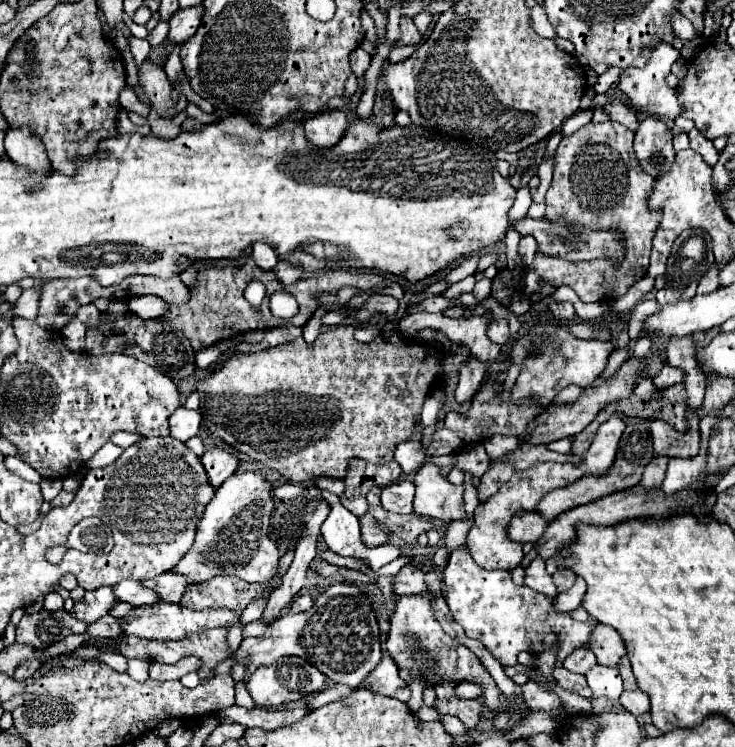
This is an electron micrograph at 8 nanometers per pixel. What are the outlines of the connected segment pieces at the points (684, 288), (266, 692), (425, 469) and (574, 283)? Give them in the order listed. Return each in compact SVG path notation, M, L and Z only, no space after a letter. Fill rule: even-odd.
M701 229L683 231L677 237L667 261L667 285L657 291L659 307L693 299L699 279L709 271L713 261L711 237ZM691 237L699 237L703 245L685 245Z
M283 657L277 659L271 665L261 665L255 669L253 677L249 677L247 681L247 691L253 697L257 707L279 707L283 703L289 701L299 701L311 693L323 691L325 685L325 675L319 673L313 665L309 665L305 659L301 657Z
M425 463L411 479L417 487L413 501L413 511L417 515L441 519L445 523L467 517L463 509L463 487L443 479L437 465Z
M615 121L587 123L579 131L563 137L557 153L557 165L551 187L545 195L547 217L565 217L573 225L589 229L617 229L625 235L625 259L623 265L615 267L607 259L567 263L557 257L535 255L535 271L543 281L561 287L569 285L581 301L613 301L627 293L627 289L647 275L651 241L661 221L661 211L651 211L647 201L655 179L647 175L633 151L633 133Z

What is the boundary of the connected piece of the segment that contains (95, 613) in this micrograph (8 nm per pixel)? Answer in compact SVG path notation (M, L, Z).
M101 587L97 591L87 591L83 599L75 601L71 615L83 623L93 623L97 619L101 619L103 615L109 613L111 605L117 599L113 597L113 589L111 587Z

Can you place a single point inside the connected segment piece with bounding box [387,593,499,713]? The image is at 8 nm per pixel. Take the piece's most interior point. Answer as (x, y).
(417, 642)

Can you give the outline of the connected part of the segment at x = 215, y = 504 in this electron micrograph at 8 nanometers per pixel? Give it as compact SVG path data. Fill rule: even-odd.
M233 473L215 493L197 523L195 543L189 553L173 567L189 585L201 583L215 575L233 575L249 583L265 583L277 573L279 547L269 539L269 515L273 511L271 483L263 473Z

